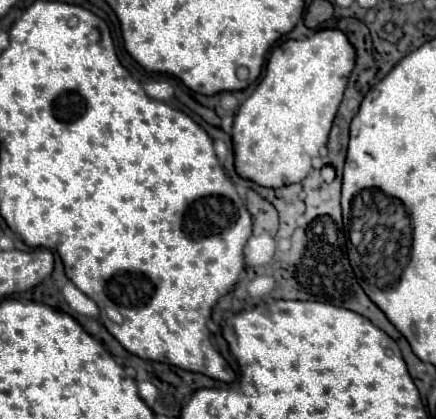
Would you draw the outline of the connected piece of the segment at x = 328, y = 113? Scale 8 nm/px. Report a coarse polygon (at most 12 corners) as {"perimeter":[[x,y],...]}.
{"perimeter":[[340,29],[278,45],[234,117],[238,175],[300,183],[356,51]]}

